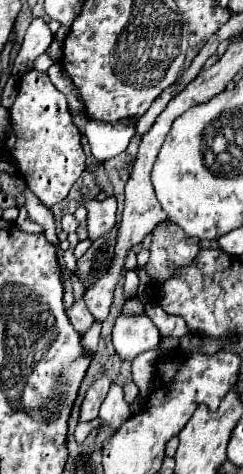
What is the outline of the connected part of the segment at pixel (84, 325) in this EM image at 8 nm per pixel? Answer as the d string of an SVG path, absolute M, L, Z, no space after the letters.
M81 297L75 299L73 305L67 309L67 317L69 317L71 325L73 325L79 333L85 333L85 331L91 327L91 323L95 321L93 315L91 315L91 311L87 309L87 305L85 305L85 301L83 301Z

